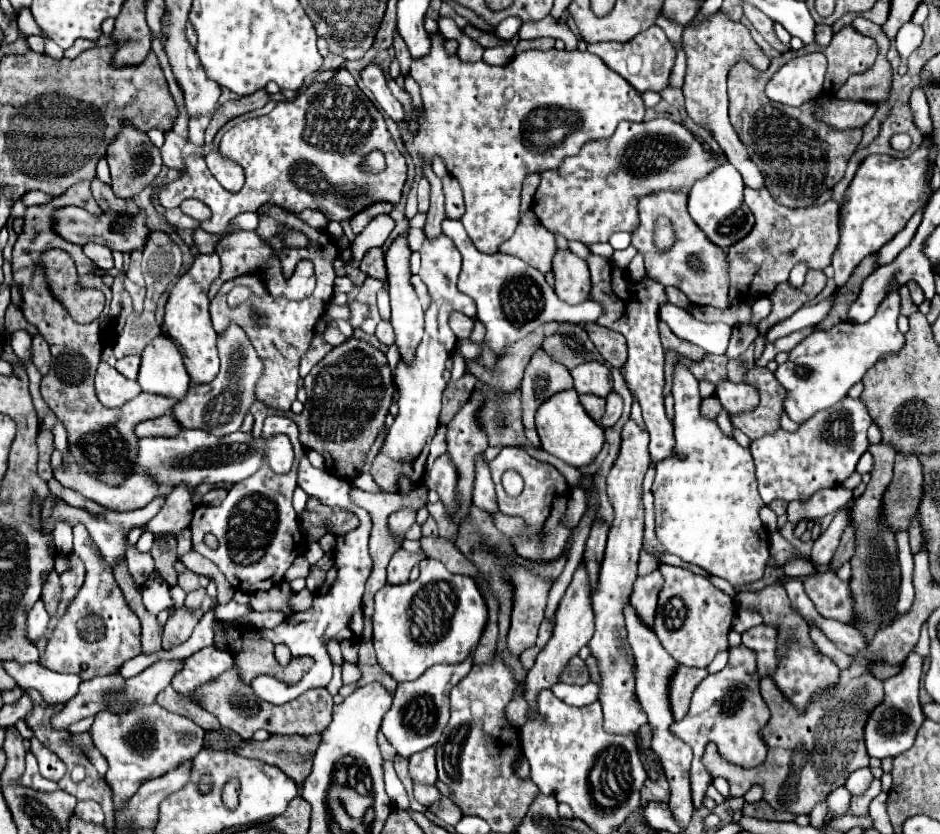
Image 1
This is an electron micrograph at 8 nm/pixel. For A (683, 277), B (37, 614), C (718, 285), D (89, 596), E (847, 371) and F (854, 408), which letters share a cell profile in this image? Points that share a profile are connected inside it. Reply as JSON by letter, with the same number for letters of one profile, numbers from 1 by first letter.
{"A":1,"B":2,"C":1,"D":3,"E":4,"F":5}

